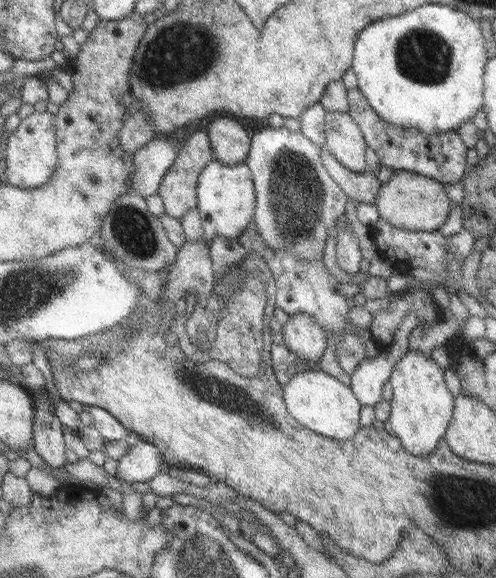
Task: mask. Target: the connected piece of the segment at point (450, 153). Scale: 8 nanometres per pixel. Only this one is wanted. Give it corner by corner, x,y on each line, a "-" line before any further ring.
357,88
346,90
348,101
348,114
358,125
362,138
369,149
372,149
379,159
381,167
392,171
403,171
416,174
437,181
439,184
457,185
469,167
466,164
467,148
456,130
449,132
422,134
415,128
405,129
401,126
393,126
383,121
369,107
363,94

